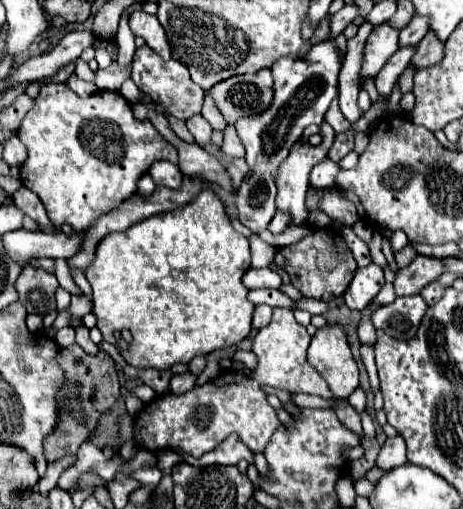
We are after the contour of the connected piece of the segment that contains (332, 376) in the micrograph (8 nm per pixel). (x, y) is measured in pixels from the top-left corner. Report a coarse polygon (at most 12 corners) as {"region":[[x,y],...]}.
{"region":[[340,324],[316,330],[308,360],[334,398],[358,386],[358,366]]}

